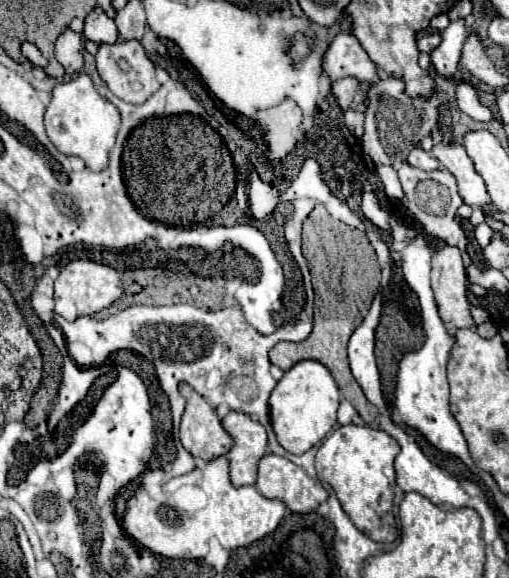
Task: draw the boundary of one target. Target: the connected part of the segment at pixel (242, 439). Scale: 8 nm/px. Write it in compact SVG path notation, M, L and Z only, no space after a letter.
M228 412L222 418L224 430L232 436L234 446L228 452L230 480L234 486L254 484L258 460L266 454L266 430L260 422L244 412Z

